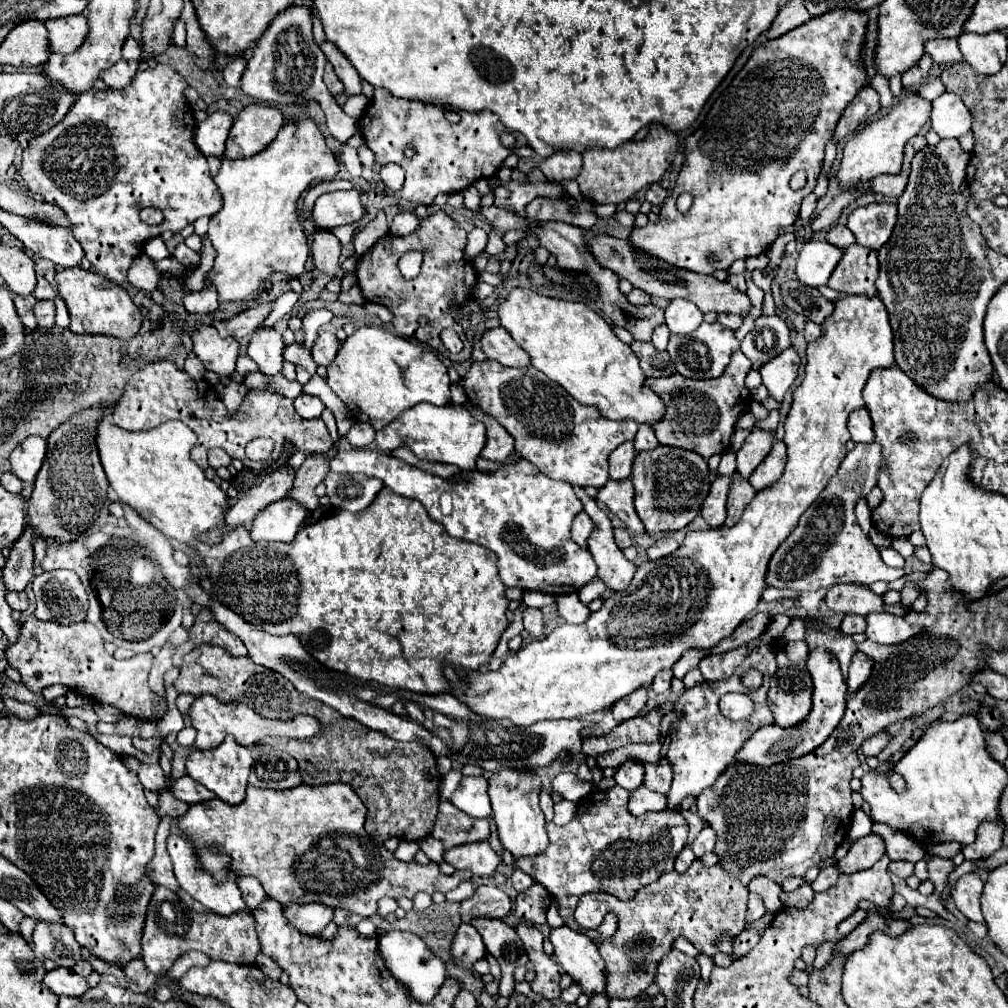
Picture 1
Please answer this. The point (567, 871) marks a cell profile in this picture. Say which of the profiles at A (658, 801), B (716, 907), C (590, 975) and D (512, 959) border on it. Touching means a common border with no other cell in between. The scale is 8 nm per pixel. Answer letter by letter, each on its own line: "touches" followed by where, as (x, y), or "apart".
A: touches (639, 815)
B: touches (613, 895)
C: touches (572, 928)
D: apart

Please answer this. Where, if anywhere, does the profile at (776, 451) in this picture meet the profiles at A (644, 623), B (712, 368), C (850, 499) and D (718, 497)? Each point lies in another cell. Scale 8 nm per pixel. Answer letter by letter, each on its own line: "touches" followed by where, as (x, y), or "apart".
A: touches (782, 471)
B: apart
C: apart
D: apart

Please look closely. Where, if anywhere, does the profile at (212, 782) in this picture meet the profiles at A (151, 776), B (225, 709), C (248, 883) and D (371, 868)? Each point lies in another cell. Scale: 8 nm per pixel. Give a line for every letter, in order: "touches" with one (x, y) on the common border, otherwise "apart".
A: apart
B: touches (222, 741)
C: apart
D: touches (233, 804)

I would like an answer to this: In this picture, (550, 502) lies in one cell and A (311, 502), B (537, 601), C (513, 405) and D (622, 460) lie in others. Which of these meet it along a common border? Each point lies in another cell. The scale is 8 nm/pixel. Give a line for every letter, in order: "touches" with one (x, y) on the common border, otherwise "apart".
A: touches (331, 459)
B: touches (539, 590)
C: touches (546, 474)
D: apart

